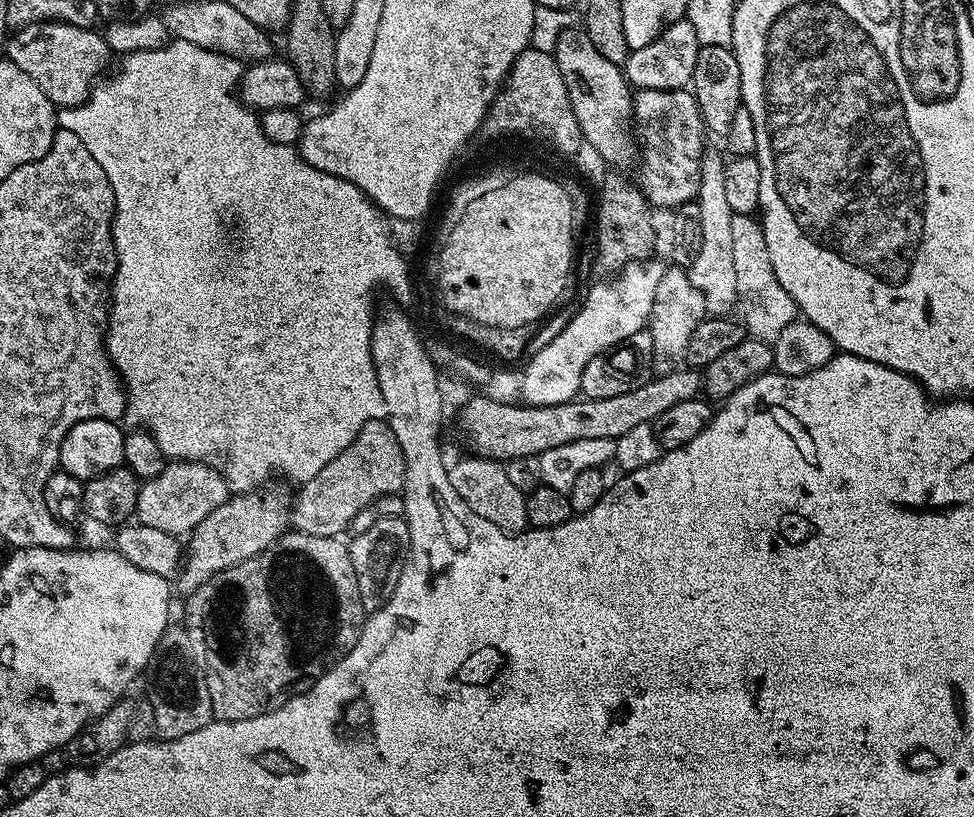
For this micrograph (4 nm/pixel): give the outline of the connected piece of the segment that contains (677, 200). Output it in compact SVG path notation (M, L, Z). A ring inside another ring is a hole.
M641 88L635 93L632 102L632 122L635 135L638 137L638 165L640 164L640 180L638 187L653 209L669 208L675 210L683 204L693 203L700 192L702 174L702 158L706 151L704 136L706 129L700 107L691 91L684 88L670 90L650 90Z

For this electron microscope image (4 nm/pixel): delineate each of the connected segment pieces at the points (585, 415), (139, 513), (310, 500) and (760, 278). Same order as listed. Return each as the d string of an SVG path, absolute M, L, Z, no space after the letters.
M681 366L661 376L653 375L634 390L618 394L618 398L577 398L549 408L503 404L488 396L473 395L459 409L460 428L475 455L507 462L514 458L539 457L554 446L566 446L566 442L578 442L582 438L615 441L633 426L652 424L659 416L666 414L666 410L678 406L678 402L695 400L701 392L701 373L691 366Z
M196 460L168 462L162 474L141 483L135 519L146 526L154 526L154 530L166 530L166 534L180 538L192 533L198 522L202 522L210 510L218 510L229 495L224 475L209 464L200 464Z
M387 419L371 420L366 422L366 426L362 426L362 430L358 430L358 438L354 438L354 442L350 442L350 446L346 446L346 450L342 450L342 454L338 454L338 458L334 458L334 462L326 462L326 466L322 466L322 470L318 470L318 474L314 474L314 478L305 480L299 485L300 493L294 496L290 504L291 527L297 533L306 536L339 537L341 534L347 533L350 518L354 518L354 514L358 514L358 510L373 507L376 500L382 498L382 494L390 494L403 487L402 446L398 442L398 438L394 438L394 430L388 425Z
M733 215L730 227L738 290L743 299L748 299L748 309L742 317L745 333L754 340L775 342L778 334L782 334L782 330L786 330L786 326L798 318L796 303L790 294L786 294L786 290L782 290L782 282L778 282L774 274L774 266L770 266L770 250L766 250L763 223L755 215Z

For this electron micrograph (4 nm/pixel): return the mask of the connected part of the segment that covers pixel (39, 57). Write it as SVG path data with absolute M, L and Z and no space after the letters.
M42 20L39 24L17 27L7 37L6 43L7 59L12 60L18 70L30 74L30 78L42 86L42 94L46 94L57 109L73 108L87 100L94 85L101 79L100 71L107 66L110 58L107 42L99 31L57 20Z

